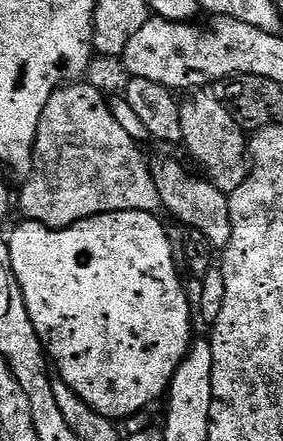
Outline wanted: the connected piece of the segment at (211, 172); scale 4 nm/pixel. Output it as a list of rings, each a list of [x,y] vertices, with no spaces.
[[[192,95],[189,101],[179,102],[180,141],[188,148],[189,155],[204,168],[203,176],[218,187],[218,191],[231,195],[244,181],[249,138],[215,96],[200,96],[204,95]]]

